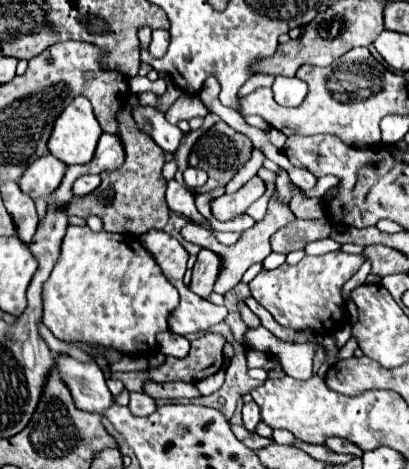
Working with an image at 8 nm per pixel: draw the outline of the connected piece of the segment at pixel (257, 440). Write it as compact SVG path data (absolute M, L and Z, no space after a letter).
M233 425L233 433L235 433L235 437L245 445L245 447L249 447L249 449L261 449L261 447L267 447L269 443L271 443L271 439L265 439L265 437L259 437L259 435L255 435L255 433L249 433L243 425Z

